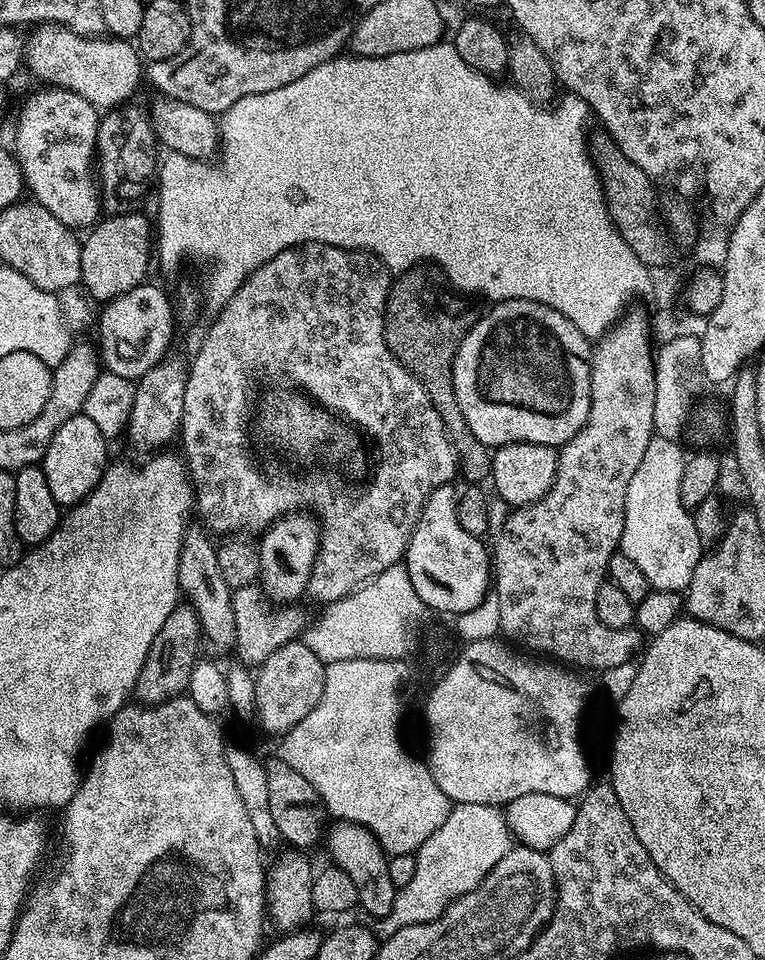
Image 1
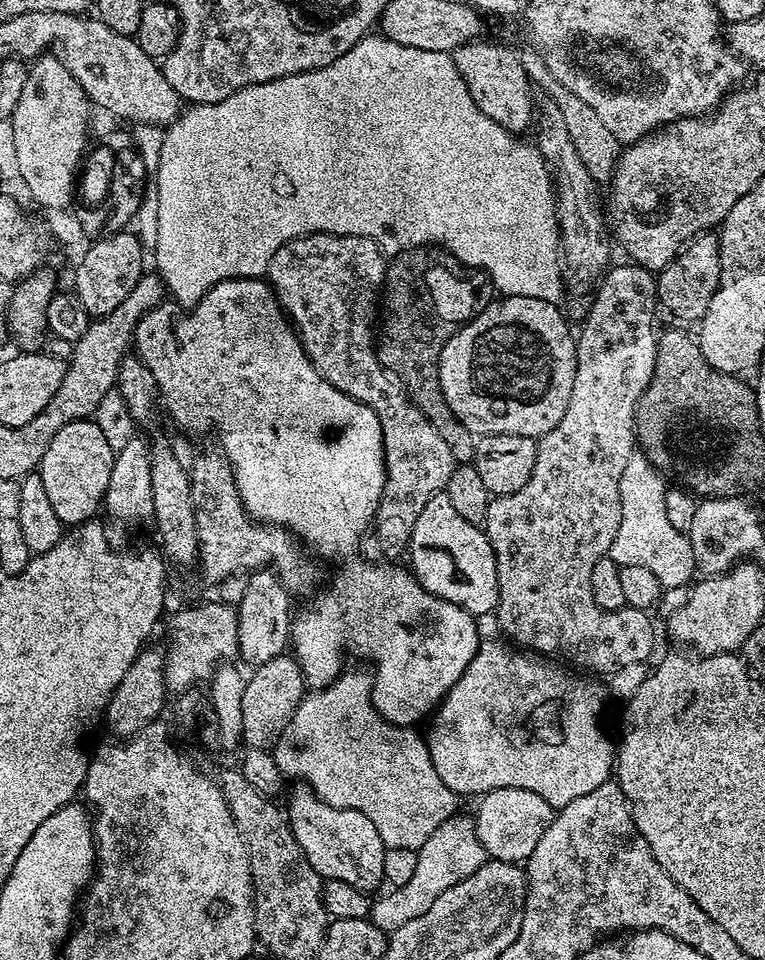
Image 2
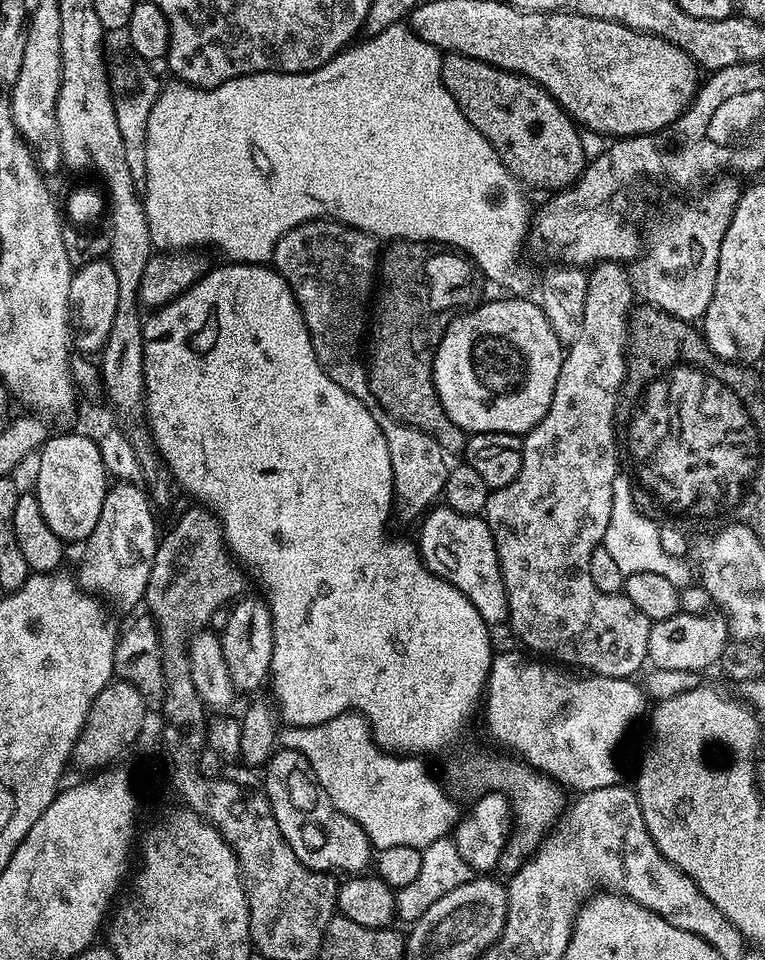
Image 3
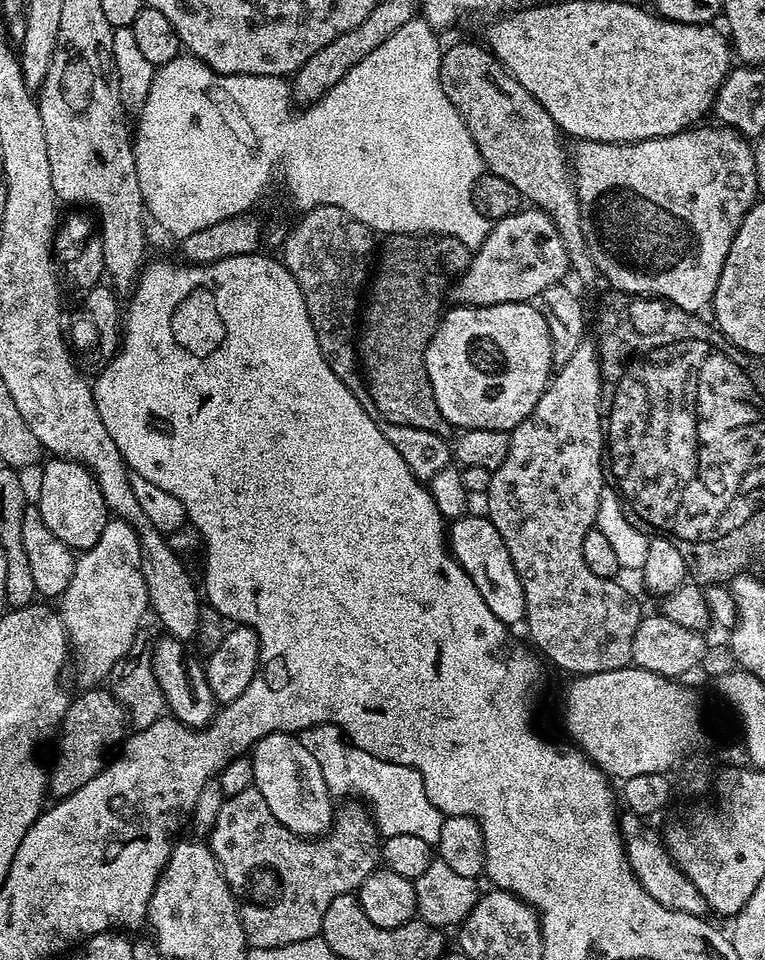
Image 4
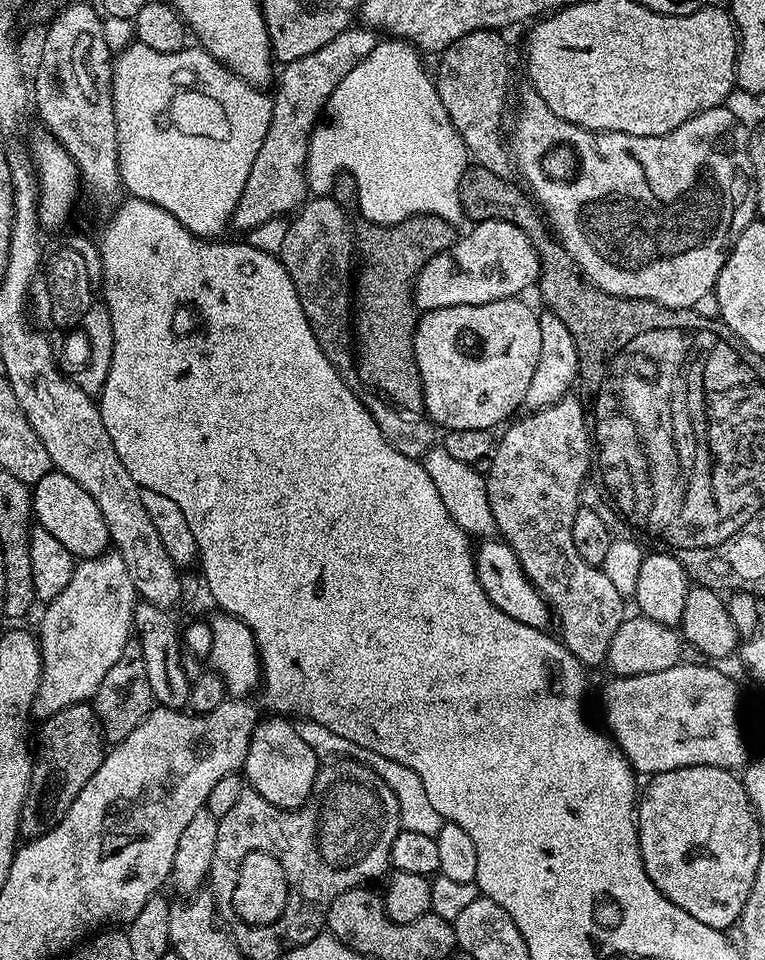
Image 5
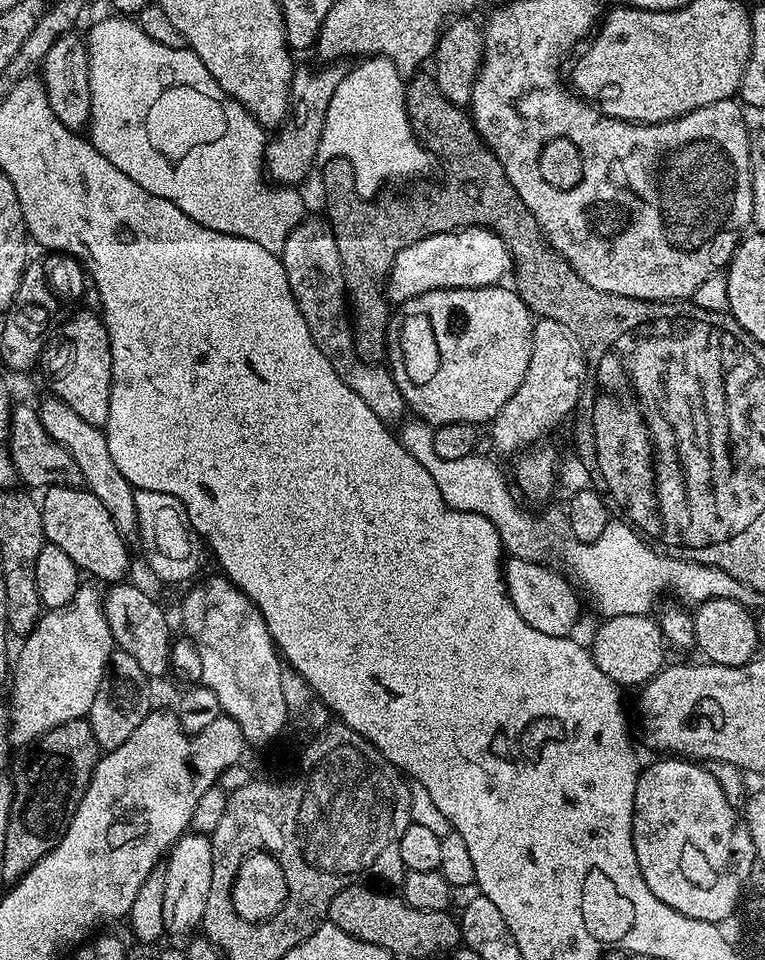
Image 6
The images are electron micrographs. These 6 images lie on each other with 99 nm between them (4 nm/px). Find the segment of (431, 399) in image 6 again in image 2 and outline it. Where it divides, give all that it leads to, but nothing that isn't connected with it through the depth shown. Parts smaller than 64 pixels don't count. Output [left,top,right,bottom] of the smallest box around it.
[440,298,576,438]

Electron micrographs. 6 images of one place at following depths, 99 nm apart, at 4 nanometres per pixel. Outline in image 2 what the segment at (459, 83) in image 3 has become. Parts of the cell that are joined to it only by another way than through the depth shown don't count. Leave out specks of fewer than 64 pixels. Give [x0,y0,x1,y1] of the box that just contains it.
[450,38,534,134]

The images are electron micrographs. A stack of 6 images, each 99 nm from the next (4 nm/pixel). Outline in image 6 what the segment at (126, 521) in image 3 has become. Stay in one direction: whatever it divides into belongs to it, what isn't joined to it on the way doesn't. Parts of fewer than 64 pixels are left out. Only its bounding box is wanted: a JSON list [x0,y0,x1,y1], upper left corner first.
[8,583,114,745]

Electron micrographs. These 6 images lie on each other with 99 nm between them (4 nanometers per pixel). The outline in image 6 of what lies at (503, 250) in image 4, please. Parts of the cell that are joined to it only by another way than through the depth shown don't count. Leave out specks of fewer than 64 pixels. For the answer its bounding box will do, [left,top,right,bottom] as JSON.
[386,228,513,306]

